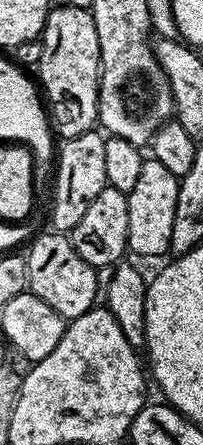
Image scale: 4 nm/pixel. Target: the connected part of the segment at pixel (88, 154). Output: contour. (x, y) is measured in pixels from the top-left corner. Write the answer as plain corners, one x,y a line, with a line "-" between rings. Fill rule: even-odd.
93,128
85,134
63,139
59,143
61,146
58,146
58,161
55,163
56,199
52,202
52,222
57,231
71,232
74,224
82,220
86,208
90,208
94,196
98,196
98,192
102,192
108,185
105,139
105,135
99,129

